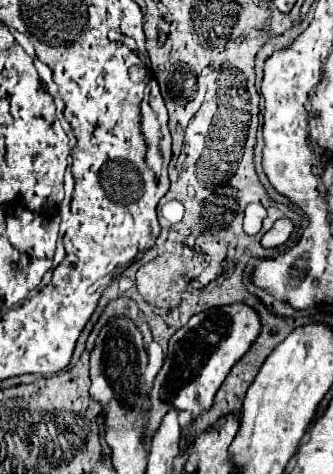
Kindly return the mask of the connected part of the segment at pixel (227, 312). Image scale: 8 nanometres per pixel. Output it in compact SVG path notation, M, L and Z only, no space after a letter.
M234 303L202 311L194 315L184 327L180 327L170 337L166 359L150 391L148 423L144 427L146 441L152 439L152 435L160 427L162 415L166 415L170 409L190 411L192 419L198 419L204 411L208 411L222 381L230 373L232 365L250 349L250 343L254 343L258 331L260 331L258 313L246 303Z

